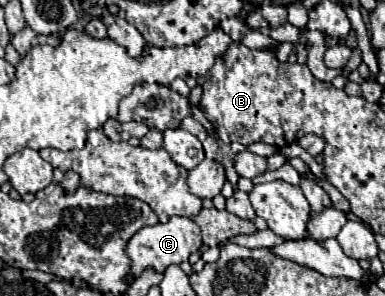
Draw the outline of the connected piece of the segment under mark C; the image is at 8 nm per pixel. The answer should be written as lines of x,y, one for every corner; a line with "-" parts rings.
172,217
168,223
144,227
128,241
126,253
132,259
130,277
132,279
138,277
140,271
144,271
148,267
154,271
164,271
168,265
180,265
180,263
188,261
190,253
196,253
200,249
200,245
202,245
202,239
200,239
198,225
188,217

